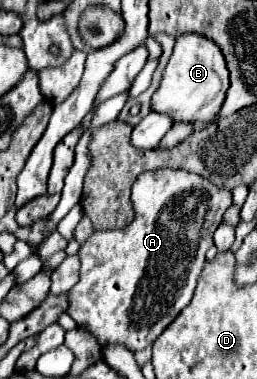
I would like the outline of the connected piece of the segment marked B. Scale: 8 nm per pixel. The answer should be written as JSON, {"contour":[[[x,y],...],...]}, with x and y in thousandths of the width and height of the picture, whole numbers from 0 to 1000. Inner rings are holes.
{"contour":[[[712,90],[704,100],[689,100],[673,142],[634,185],[619,232],[588,259],[588,290],[658,301],[681,327],[774,322],[774,332],[805,332],[829,317],[844,317],[883,237],[891,237],[891,190],[852,121],[798,95]]]}

